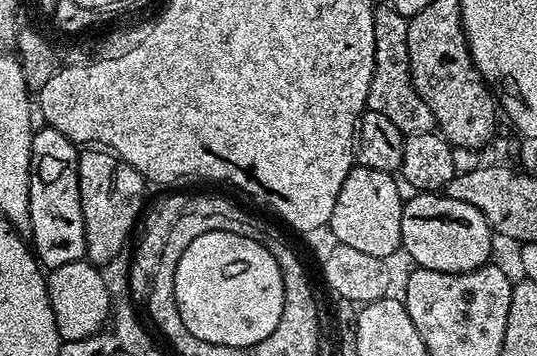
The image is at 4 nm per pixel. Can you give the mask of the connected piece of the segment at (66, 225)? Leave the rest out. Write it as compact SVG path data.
M44 126L34 133L29 184L29 242L35 257L47 268L82 262L87 252L79 191L79 156L78 147L56 129Z

